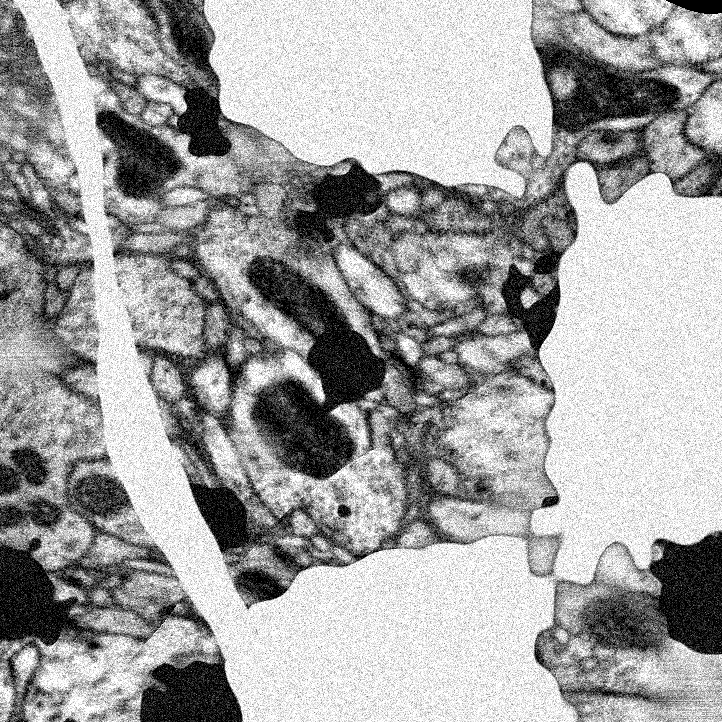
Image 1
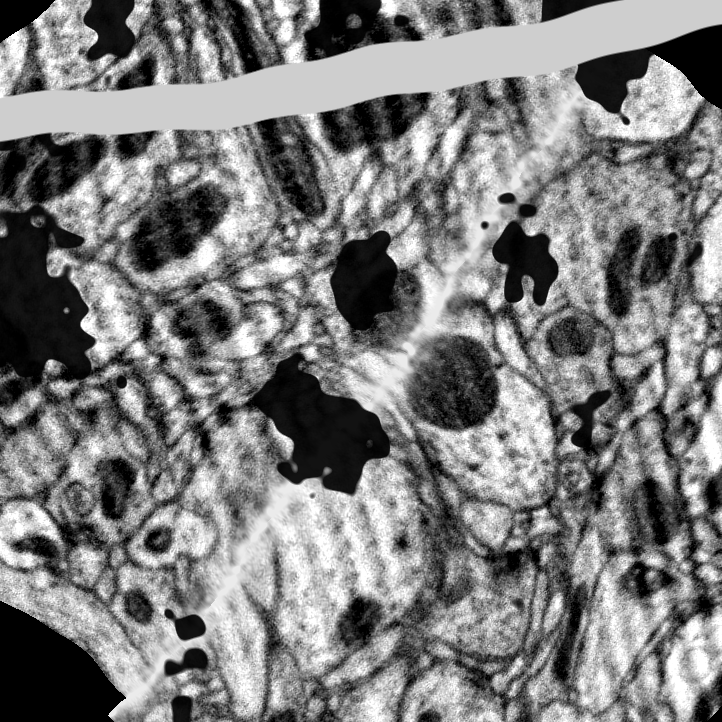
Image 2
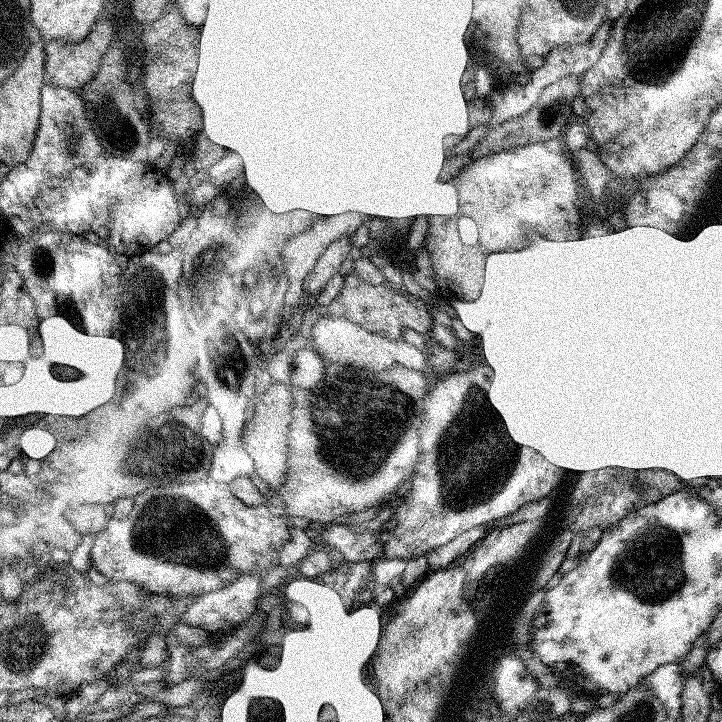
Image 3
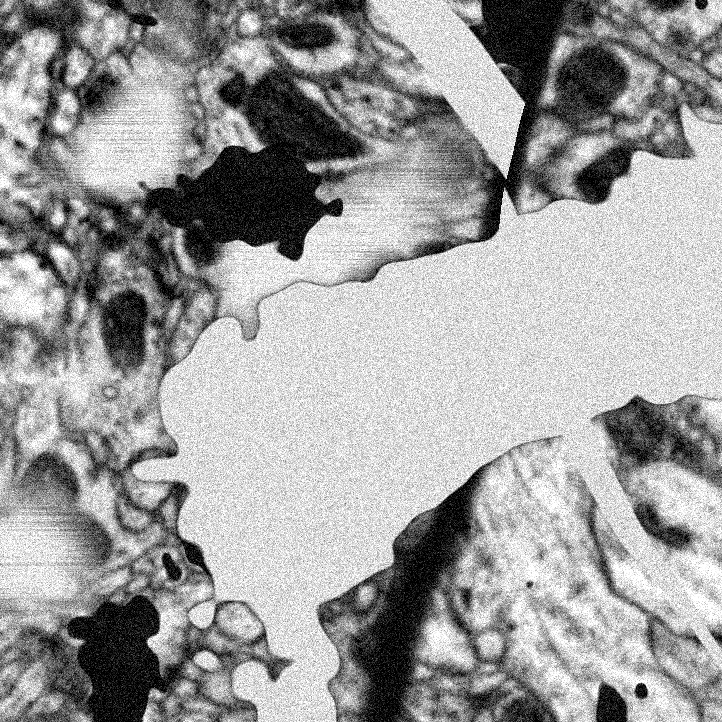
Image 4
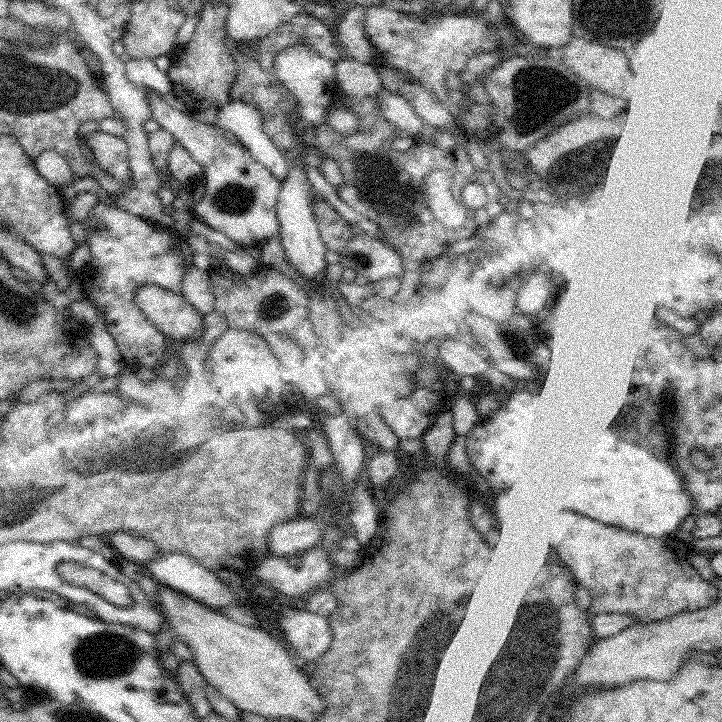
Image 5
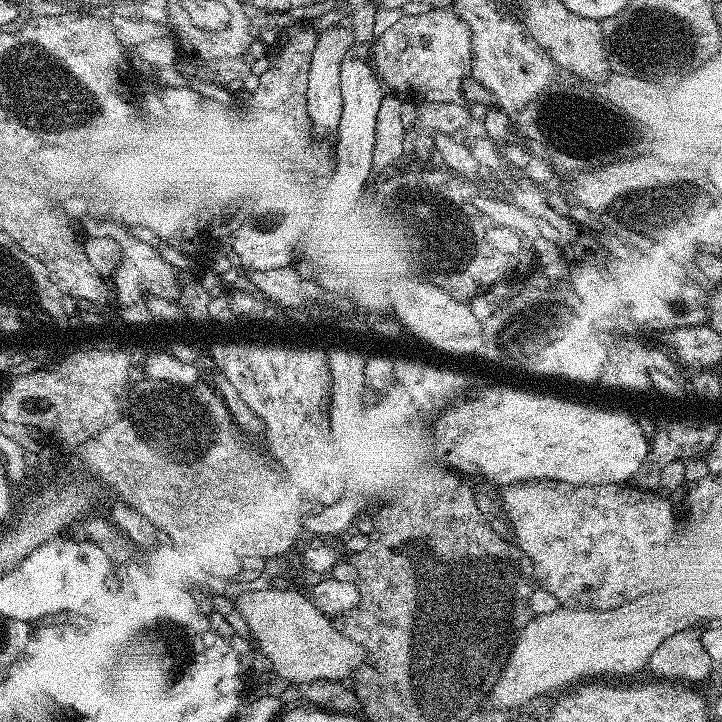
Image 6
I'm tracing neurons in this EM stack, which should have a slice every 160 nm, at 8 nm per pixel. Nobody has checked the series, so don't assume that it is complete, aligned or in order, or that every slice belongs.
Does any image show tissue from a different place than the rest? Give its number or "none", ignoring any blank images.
4

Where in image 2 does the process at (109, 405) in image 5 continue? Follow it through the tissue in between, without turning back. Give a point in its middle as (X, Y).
(507, 340)

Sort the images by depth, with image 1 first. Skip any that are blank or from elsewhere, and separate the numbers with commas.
1, 2, 3, 6, 5

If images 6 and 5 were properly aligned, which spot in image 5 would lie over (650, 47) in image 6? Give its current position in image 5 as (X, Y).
(608, 15)

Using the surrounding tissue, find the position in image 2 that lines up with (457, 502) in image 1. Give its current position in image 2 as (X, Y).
(437, 531)

